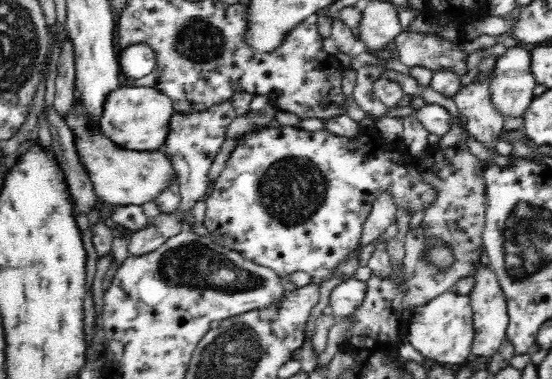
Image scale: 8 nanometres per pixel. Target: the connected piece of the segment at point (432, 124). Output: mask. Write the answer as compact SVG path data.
M425 103L418 109L413 109L411 106L393 107L389 109L387 116L401 117L407 114L415 114L423 126L437 137L445 137L453 127L451 114L443 106L435 103Z

